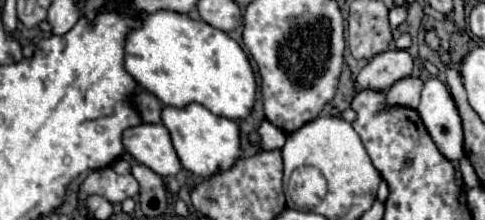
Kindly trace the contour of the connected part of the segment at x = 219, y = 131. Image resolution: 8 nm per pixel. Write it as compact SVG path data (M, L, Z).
M188 103L186 107L164 107L162 123L170 131L172 145L178 153L182 167L192 171L194 175L208 177L218 171L224 171L226 167L232 167L240 155L238 123L232 119L210 113L200 103Z

